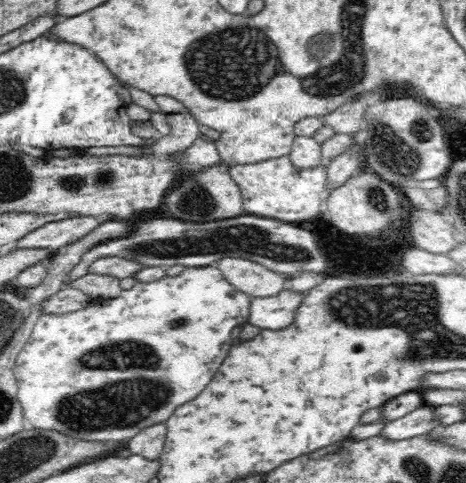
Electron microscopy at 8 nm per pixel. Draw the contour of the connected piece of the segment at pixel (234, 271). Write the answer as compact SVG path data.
M225 257L218 262L218 268L227 282L250 297L277 296L288 288L289 276L273 272L252 260Z

